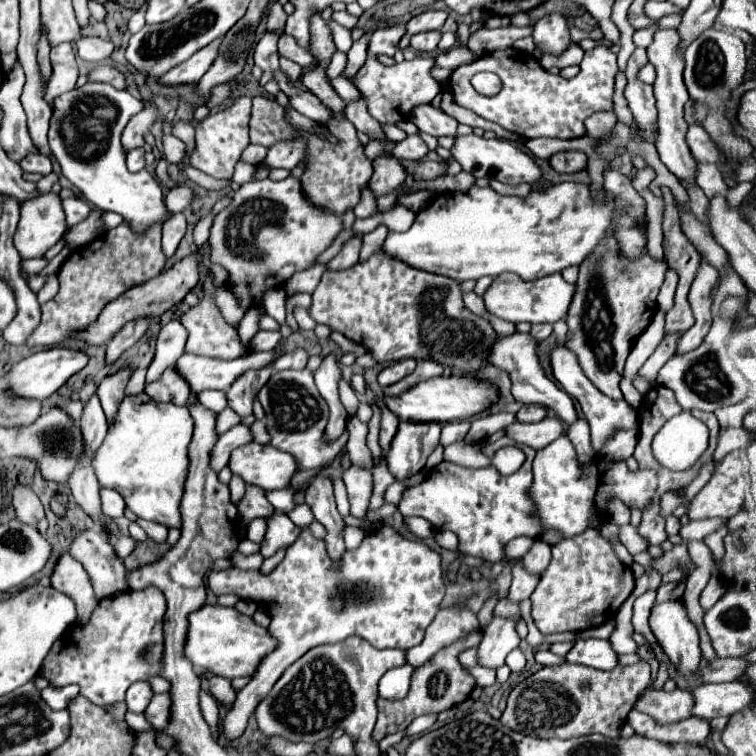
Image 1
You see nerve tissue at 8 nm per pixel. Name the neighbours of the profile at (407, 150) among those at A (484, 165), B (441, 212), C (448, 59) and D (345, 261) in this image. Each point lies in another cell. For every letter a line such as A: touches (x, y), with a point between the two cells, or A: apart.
A: apart
B: apart
C: apart
D: apart

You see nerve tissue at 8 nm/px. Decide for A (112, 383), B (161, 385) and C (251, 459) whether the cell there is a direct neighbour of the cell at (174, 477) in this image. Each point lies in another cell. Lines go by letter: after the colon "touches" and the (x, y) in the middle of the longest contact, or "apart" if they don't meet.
A: touches (116, 412)
B: touches (162, 402)
C: apart

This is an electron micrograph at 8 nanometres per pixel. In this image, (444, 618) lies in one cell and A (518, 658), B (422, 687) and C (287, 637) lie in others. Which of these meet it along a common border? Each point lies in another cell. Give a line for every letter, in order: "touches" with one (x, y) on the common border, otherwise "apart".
A: apart
B: touches (446, 646)
C: touches (424, 631)

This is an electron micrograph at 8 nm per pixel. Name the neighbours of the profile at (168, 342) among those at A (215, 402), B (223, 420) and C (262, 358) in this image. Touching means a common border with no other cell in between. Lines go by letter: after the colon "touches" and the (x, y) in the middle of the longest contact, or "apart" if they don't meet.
A: apart
B: apart
C: touches (178, 359)

